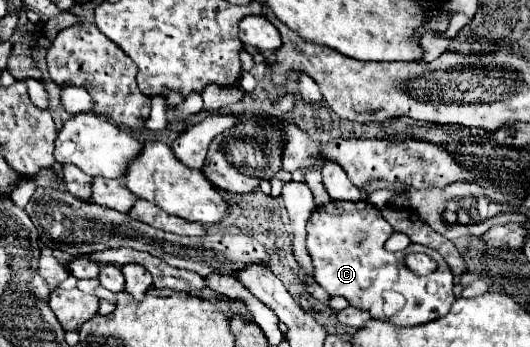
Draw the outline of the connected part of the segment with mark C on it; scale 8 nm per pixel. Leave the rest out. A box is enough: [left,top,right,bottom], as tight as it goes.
[307,201,455,327]

